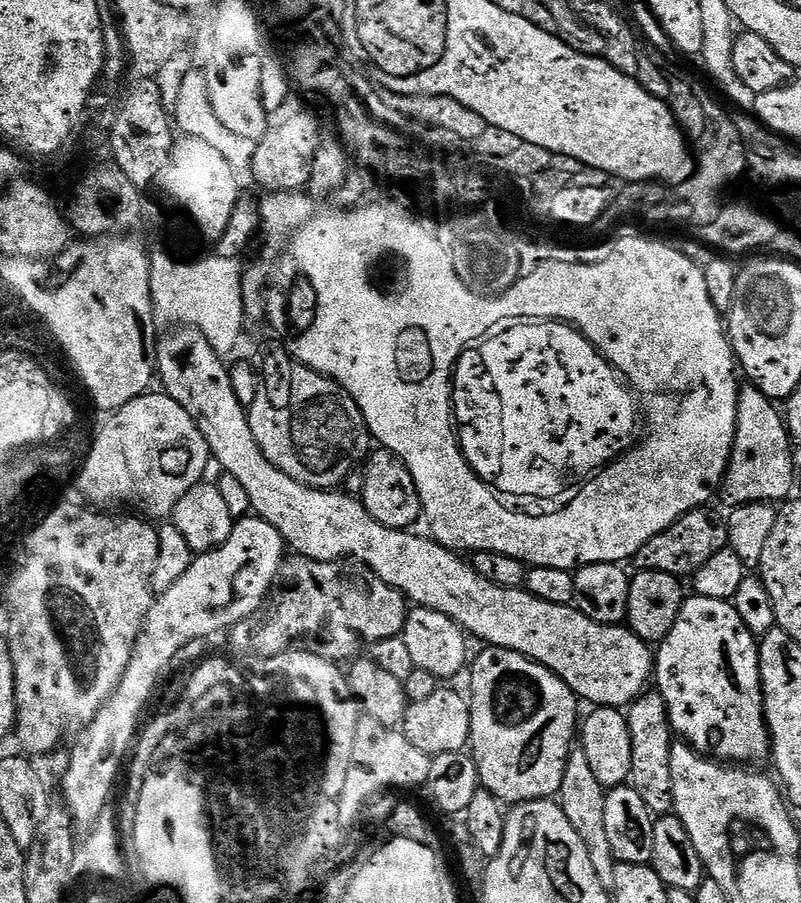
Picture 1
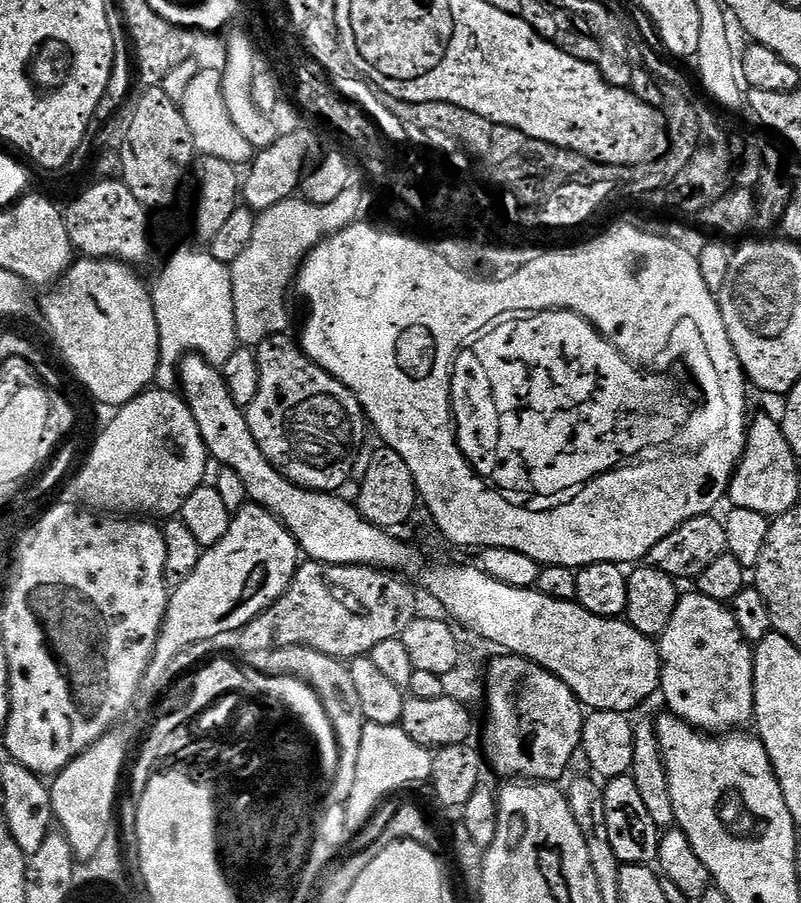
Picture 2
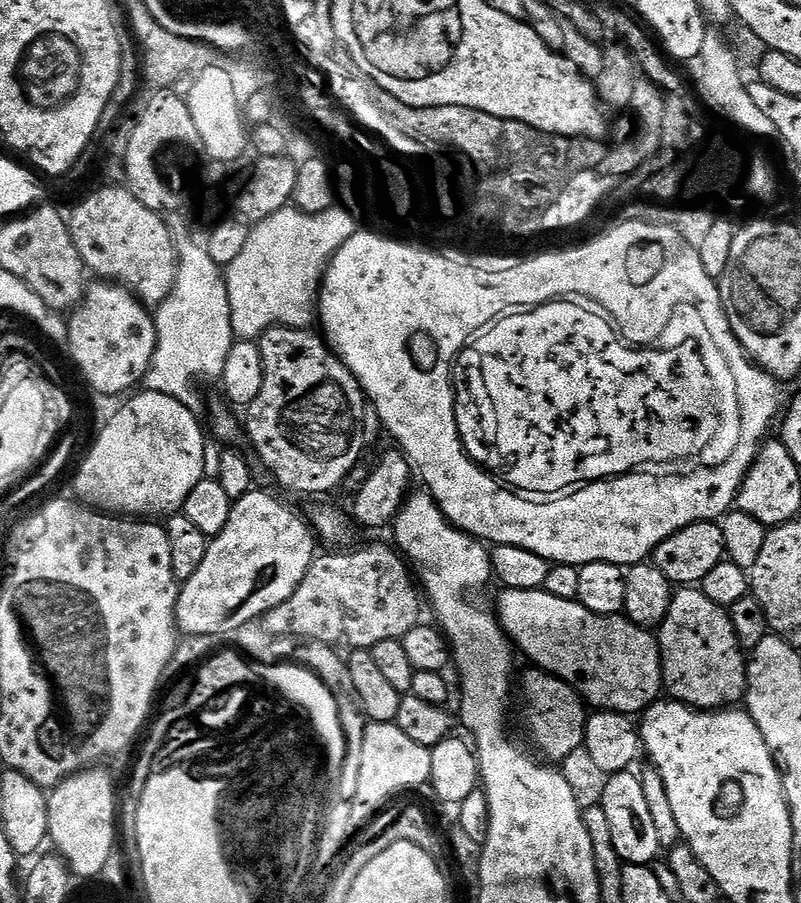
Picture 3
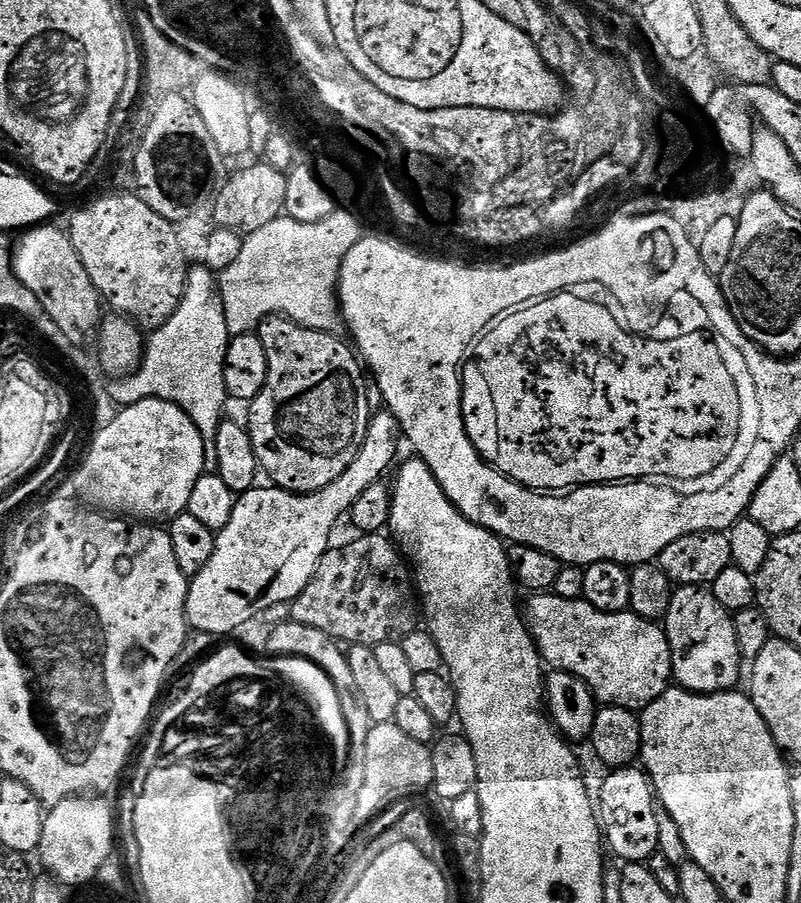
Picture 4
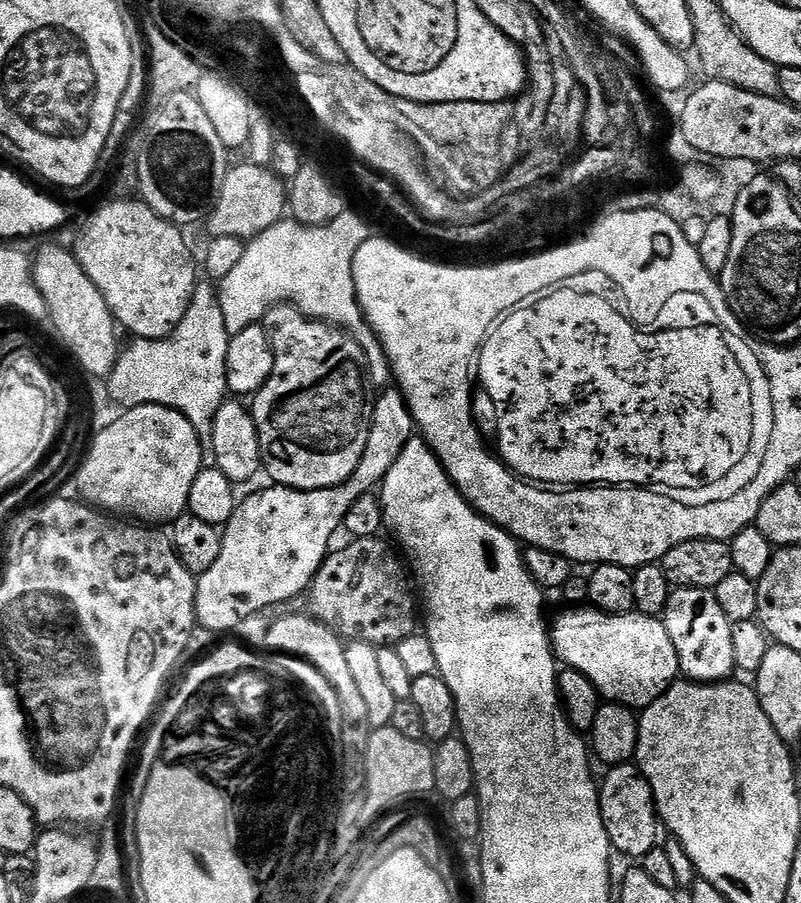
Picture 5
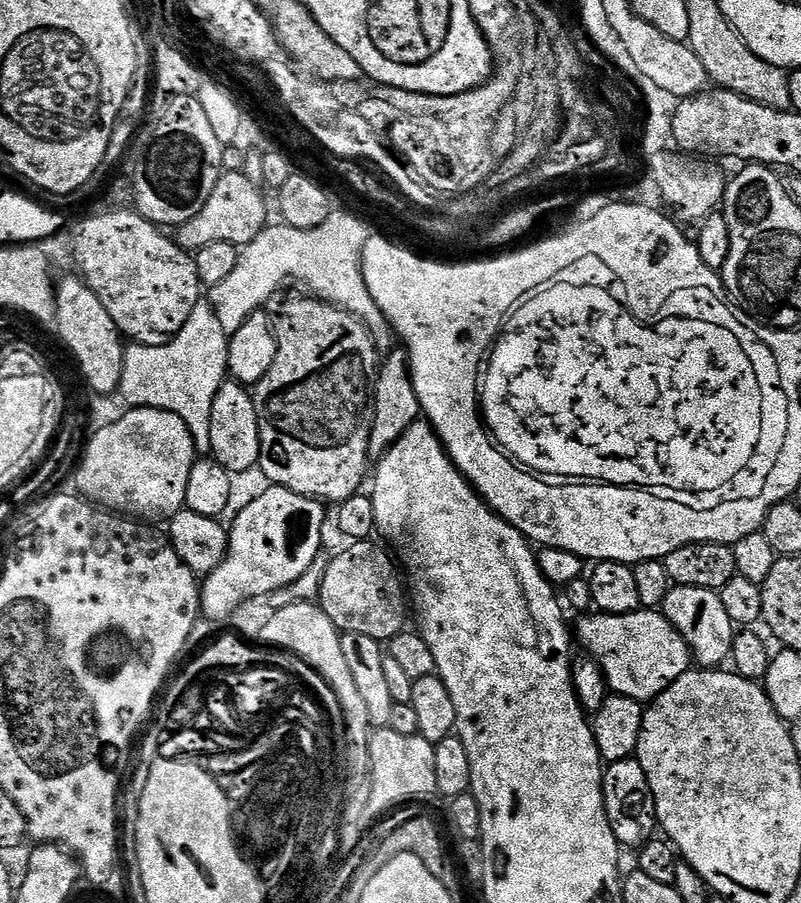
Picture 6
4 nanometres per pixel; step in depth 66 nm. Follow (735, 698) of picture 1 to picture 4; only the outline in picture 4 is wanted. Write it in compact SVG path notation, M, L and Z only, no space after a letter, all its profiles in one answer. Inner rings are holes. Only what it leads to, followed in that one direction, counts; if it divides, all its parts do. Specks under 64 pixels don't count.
M677 587L672 594L670 610L664 615L662 627L668 635L670 654L672 655L672 679L679 687L688 692L730 692L740 680L740 651L738 638L734 638L733 613L727 612L712 596L707 587Z

